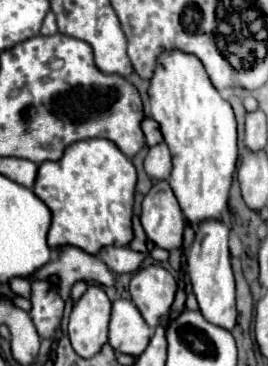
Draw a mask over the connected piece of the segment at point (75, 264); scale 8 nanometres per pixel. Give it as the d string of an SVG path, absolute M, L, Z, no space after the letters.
M62 247L60 257L56 253L52 257L52 261L48 261L44 267L36 269L28 279L36 281L36 279L46 279L50 275L60 277L60 295L64 301L68 299L70 287L76 281L98 283L102 287L114 287L116 285L114 273L106 267L106 263L100 257L88 255L76 247Z

